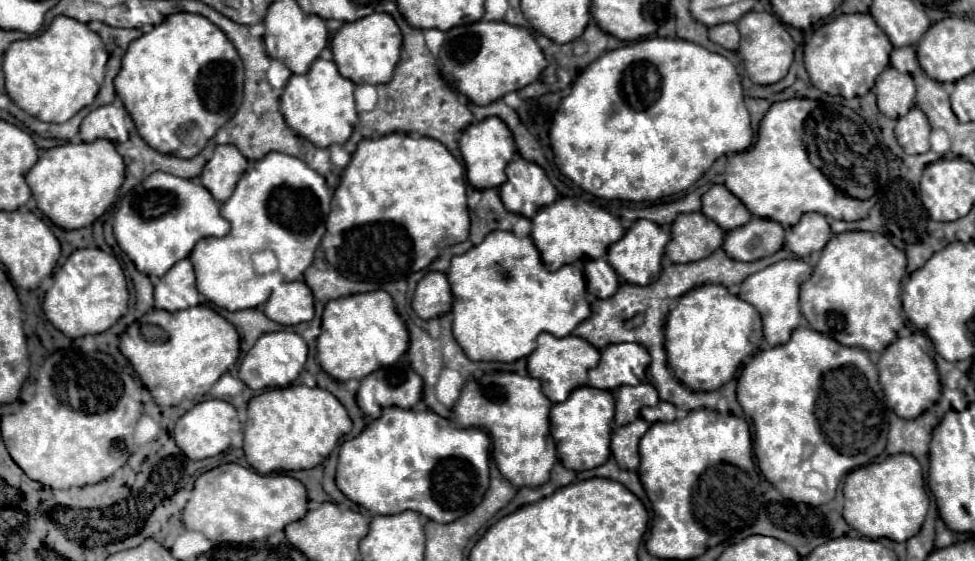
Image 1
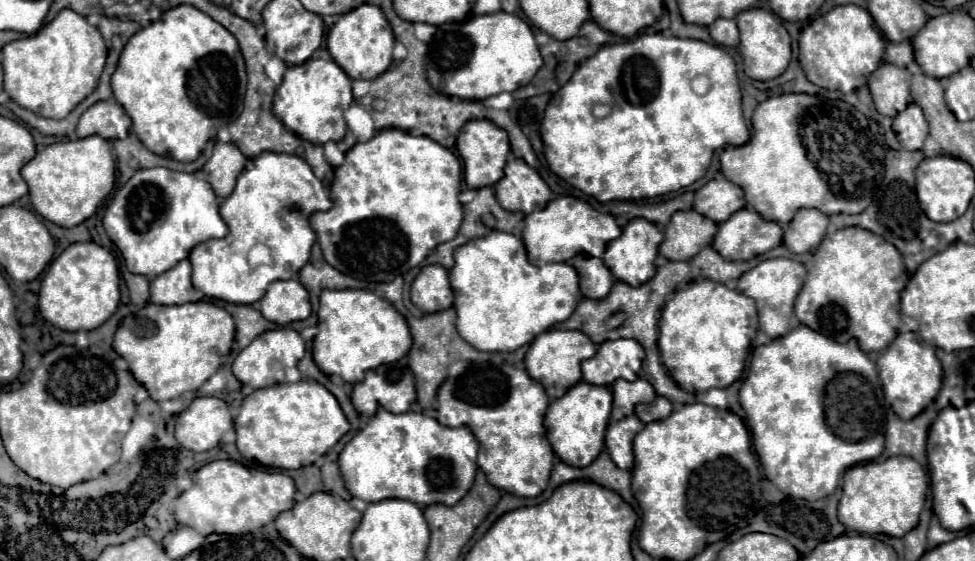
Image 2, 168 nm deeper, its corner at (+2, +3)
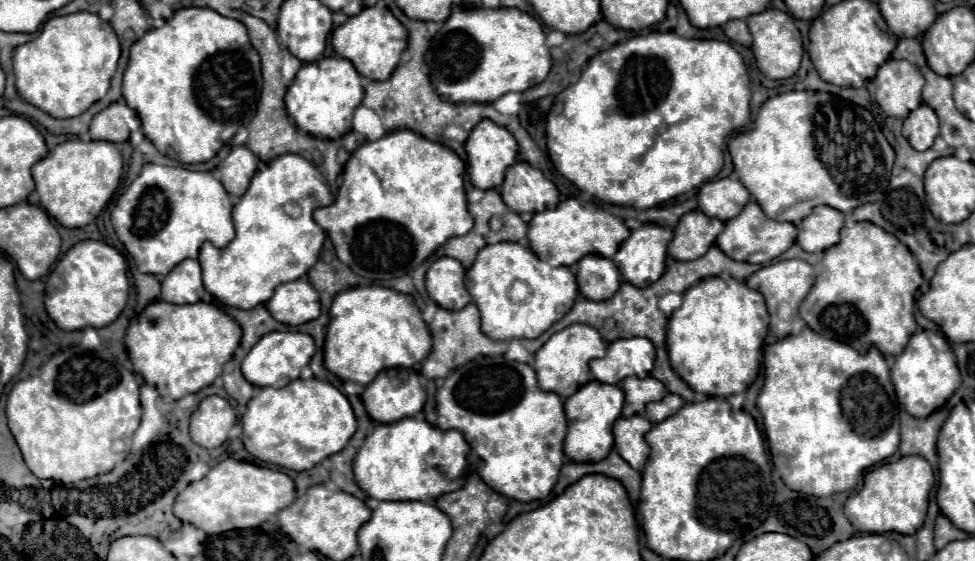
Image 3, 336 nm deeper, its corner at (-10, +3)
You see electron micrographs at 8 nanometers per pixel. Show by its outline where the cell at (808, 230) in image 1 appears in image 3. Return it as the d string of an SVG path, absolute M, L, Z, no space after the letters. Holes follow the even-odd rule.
M819 205L803 219L797 243L803 251L825 251L839 241L839 231L843 227L845 215L833 207Z

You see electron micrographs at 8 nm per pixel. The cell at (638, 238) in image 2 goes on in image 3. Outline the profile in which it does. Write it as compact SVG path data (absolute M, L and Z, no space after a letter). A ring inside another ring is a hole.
M647 223L631 231L615 253L613 263L627 283L635 287L649 287L665 271L665 255L671 239L671 229Z

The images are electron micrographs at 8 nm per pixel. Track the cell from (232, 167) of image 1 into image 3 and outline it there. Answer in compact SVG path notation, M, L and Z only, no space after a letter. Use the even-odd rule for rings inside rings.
M245 145L233 147L229 157L225 161L221 161L221 165L217 167L219 181L225 185L225 189L231 195L241 197L247 191L253 173L257 171L257 161L259 159Z

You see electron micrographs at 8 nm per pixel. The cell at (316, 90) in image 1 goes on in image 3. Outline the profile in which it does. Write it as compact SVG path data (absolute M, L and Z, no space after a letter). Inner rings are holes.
M323 57L313 63L305 63L285 95L285 107L295 125L315 137L339 139L351 131L351 119L355 109L363 101L361 75L355 71L351 61L341 57Z

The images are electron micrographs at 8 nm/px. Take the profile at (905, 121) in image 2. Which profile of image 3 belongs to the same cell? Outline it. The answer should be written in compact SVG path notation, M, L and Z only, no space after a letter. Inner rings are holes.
M925 103L919 105L913 113L909 113L909 117L903 123L903 137L907 137L911 147L917 151L929 149L937 135L939 135L937 115Z

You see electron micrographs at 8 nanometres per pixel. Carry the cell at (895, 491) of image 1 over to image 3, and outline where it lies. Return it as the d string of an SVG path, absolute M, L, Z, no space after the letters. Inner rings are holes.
M907 455L893 463L885 463L865 475L863 487L857 495L845 501L845 517L861 533L885 533L897 531L903 535L915 535L927 515L929 491L935 483L931 465L919 455Z

